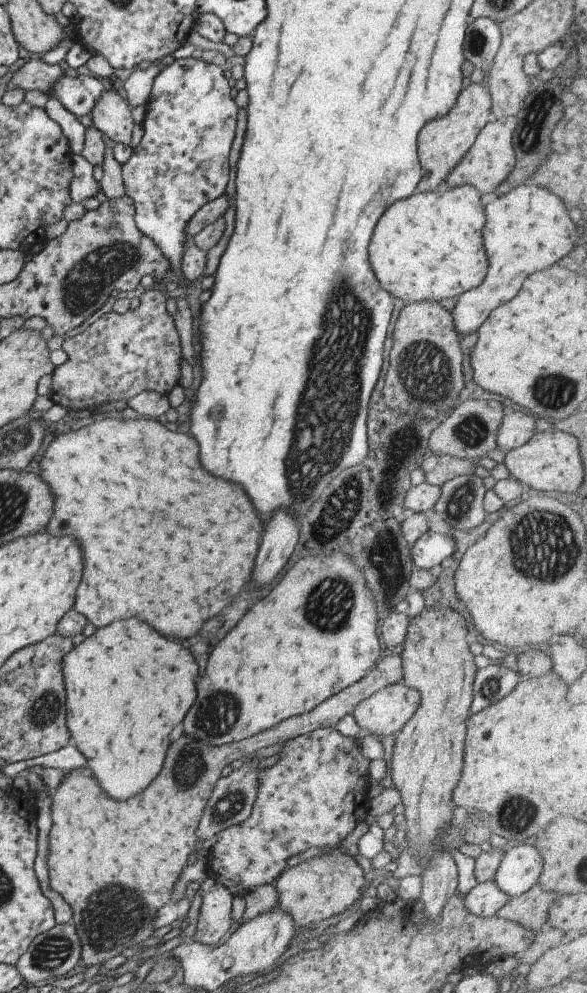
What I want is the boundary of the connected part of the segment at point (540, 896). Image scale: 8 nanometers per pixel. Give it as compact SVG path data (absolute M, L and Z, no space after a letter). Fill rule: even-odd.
M535 883L522 895L508 897L508 901L494 916L536 933L547 925L548 908L555 898L552 892L541 890L541 887Z

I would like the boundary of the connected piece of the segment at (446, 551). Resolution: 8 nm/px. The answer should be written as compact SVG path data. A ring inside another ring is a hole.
M431 530L425 531L410 546L410 557L415 569L428 570L437 566L447 556L451 557L455 551L453 538L443 536Z

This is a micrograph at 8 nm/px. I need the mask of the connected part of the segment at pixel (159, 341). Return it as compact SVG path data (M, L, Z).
M153 287L151 290L144 291L139 298L140 304L134 310L129 309L124 314L117 314L113 311L109 311L108 313L105 313L101 317L97 318L97 320L95 320L92 324L89 324L83 332L79 332L74 336L68 337L62 342L61 348L67 355L67 361L62 365L56 366L51 374L52 388L48 397L53 404L62 406L66 410L80 410L93 408L103 404L103 402L108 403L113 400L126 401L132 396L135 396L137 393L147 390L153 390L166 396L166 392L171 388L171 386L177 383L177 379L179 377L179 357L182 357L180 353L181 347L179 346L177 332L175 331L175 327L173 327L173 320L165 311L166 298L164 297L164 292L159 289L159 287Z

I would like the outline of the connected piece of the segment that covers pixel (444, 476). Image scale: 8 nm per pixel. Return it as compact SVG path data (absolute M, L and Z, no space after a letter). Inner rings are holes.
M429 454L428 456L425 456L423 459L423 462L421 462L420 467L421 470L423 470L423 476L424 481L427 484L433 485L433 486L440 486L447 482L448 480L451 480L452 478L461 476L461 475L469 475L473 474L472 469L474 466L476 466L476 462L474 460L469 460L465 458L457 458L452 456L443 455L440 457L436 457L433 454Z

